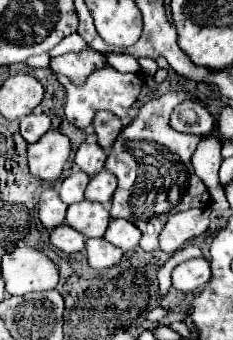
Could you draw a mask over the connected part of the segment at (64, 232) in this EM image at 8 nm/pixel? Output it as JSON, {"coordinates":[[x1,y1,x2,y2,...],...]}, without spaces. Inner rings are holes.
{"coordinates":[[62,223,50,231,50,241,56,249,60,249,64,253,76,253,76,251,84,249,86,237,78,231,74,231,72,227,68,227,66,223]]}

